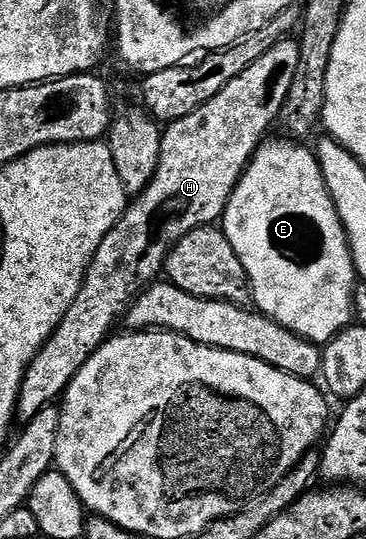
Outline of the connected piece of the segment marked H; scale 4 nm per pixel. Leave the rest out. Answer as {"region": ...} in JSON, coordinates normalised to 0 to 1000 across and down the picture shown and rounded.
{"region":[[[795,69],[770,72],[757,83],[746,83],[746,91],[735,91],[735,98],[724,98],[724,106],[705,109],[694,121],[680,121],[680,128],[669,128],[658,143],[637,143],[637,150],[626,150],[626,158],[615,158],[615,165],[604,165],[593,180],[560,187],[560,195],[549,195],[527,210],[454,230],[443,245],[440,291],[418,336],[407,336],[399,351],[350,375],[347,391],[325,404],[320,417],[298,425],[287,447],[276,447],[232,506],[232,521],[210,551],[199,551],[199,566],[189,566],[189,581],[167,588],[167,603],[156,603],[101,662],[90,662],[90,670],[74,679],[52,724],[46,770],[55,779],[101,774],[117,755],[142,753],[169,735],[232,670],[243,670],[260,649],[290,636],[317,612],[314,597],[322,592],[328,597],[344,586],[361,555],[437,516],[462,460],[481,443],[505,440],[527,425],[587,417],[607,408],[609,390],[620,384],[648,336],[664,327],[664,315],[697,289],[708,267],[721,263],[740,226],[749,230],[773,206],[779,180],[790,180],[790,158],[801,158],[801,135],[811,135],[814,111],[814,78]]]}

